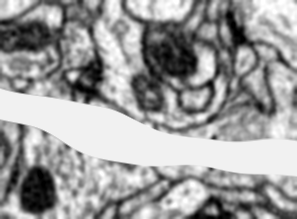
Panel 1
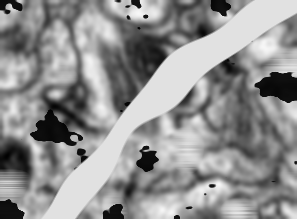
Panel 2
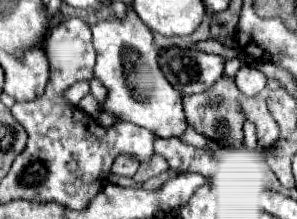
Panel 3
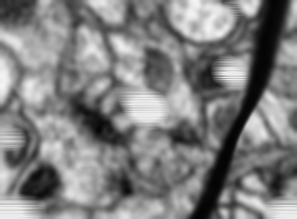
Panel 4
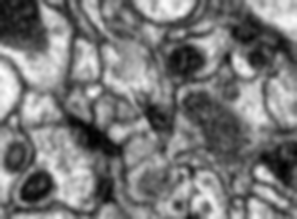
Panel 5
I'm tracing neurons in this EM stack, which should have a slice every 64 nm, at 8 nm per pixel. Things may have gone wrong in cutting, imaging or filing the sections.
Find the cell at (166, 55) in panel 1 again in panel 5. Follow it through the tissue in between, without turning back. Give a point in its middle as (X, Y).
(196, 56)

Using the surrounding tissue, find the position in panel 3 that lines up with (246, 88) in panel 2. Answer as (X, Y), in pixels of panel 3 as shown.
(232, 92)

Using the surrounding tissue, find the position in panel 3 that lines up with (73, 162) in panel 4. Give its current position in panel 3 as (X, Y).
(59, 157)

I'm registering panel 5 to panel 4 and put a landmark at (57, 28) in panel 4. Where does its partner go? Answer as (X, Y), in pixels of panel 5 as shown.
(58, 41)

